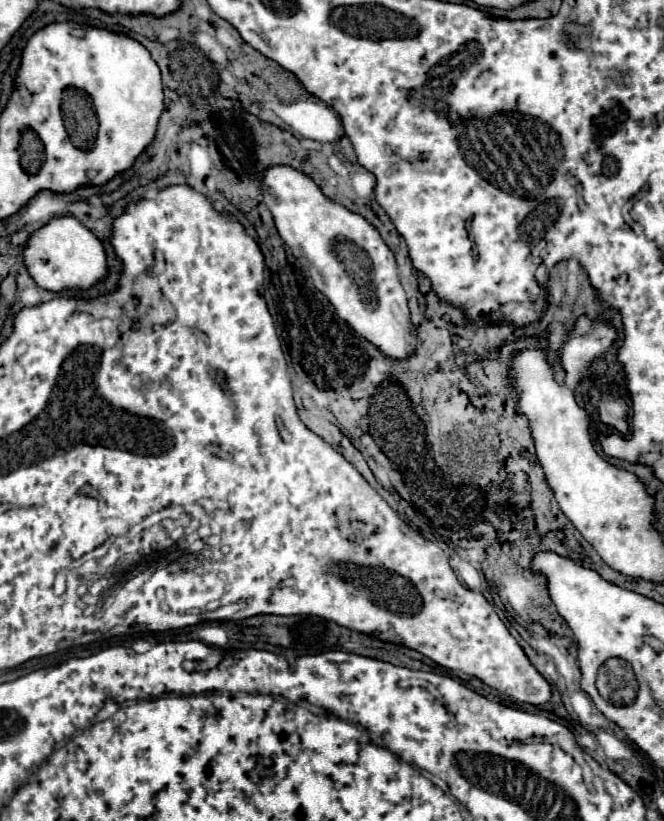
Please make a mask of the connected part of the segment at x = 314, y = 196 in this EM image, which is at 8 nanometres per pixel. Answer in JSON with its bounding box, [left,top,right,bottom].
[261,166,417,360]

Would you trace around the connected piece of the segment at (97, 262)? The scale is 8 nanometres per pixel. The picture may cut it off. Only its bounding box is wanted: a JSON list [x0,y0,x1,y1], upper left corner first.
[23,216,107,292]

